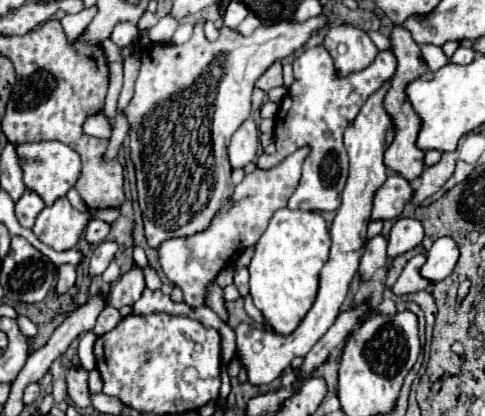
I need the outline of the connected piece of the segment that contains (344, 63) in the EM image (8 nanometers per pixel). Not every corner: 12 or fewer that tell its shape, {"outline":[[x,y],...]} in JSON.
{"outline":[[337,22],[325,48],[341,76],[379,52],[367,32]]}

